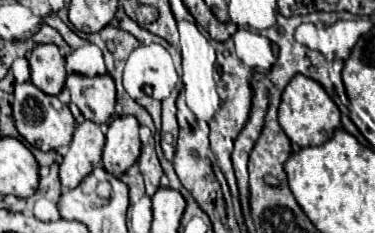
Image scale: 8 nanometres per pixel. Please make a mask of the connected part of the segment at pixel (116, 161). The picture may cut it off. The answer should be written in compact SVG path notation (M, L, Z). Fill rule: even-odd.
M116 116L106 132L106 146L102 154L104 168L122 176L140 156L138 120L134 116Z

